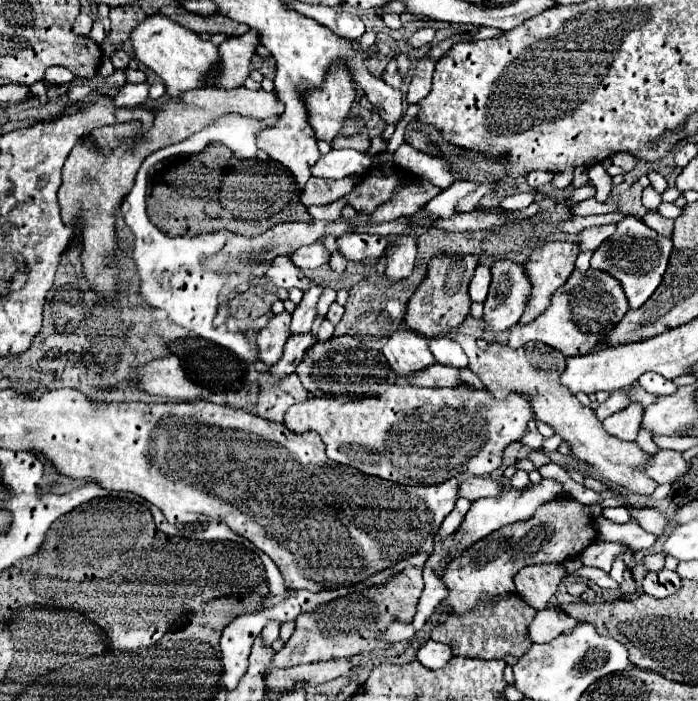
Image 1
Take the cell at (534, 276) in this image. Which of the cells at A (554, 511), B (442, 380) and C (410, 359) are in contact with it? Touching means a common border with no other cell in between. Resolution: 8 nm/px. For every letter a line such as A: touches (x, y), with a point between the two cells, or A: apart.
A: apart
B: apart
C: apart

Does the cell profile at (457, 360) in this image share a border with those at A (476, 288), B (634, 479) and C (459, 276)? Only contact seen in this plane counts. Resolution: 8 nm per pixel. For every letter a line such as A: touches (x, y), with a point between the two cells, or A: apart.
A: apart
B: touches (460, 347)
C: touches (437, 337)

